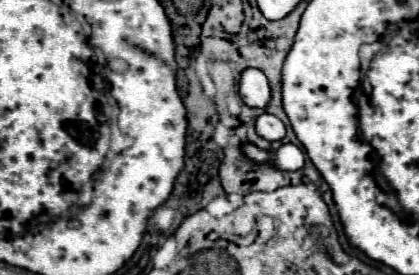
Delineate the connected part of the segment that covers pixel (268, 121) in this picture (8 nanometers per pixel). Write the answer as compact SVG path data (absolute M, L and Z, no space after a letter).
M260 114L256 118L256 132L264 138L264 140L270 140L270 142L276 142L276 140L282 140L286 136L286 130L284 130L284 124L272 116L272 114Z

